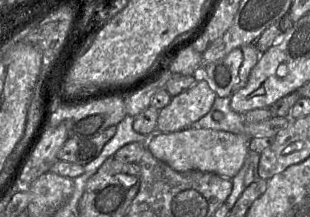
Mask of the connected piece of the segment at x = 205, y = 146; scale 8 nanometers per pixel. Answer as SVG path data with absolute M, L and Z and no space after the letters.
M187 128L161 133L148 143L148 150L160 161L179 172L200 170L232 179L243 167L249 154L248 138L229 131Z

